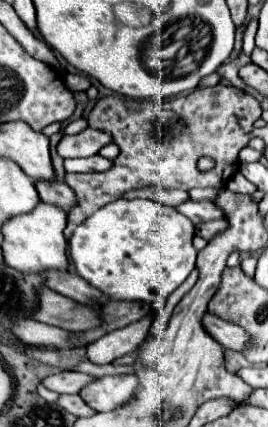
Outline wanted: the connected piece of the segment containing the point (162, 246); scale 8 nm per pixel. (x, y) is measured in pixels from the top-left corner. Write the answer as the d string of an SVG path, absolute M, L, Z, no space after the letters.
M116 199L96 213L92 213L68 241L68 255L76 273L86 279L92 287L106 293L110 301L146 301L154 303L156 299L168 299L186 277L192 273L196 263L196 249L192 245L194 225L188 217L180 215L174 207L164 207L150 199Z

